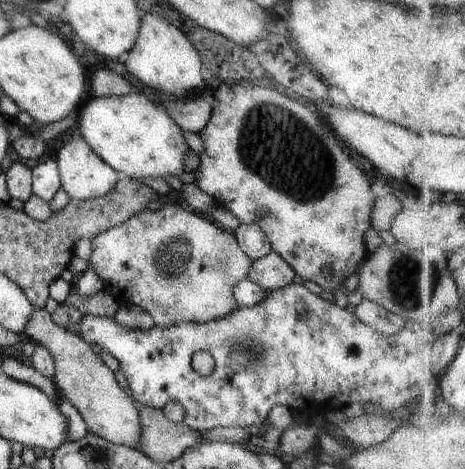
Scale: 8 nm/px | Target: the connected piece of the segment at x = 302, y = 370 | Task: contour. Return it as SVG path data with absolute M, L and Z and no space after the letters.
M293 280L291 283L289 283L287 286L277 288L275 290L267 290L264 292L263 298L261 298L258 302L255 302L253 306L249 307L239 307L237 306L235 309L231 310L229 314L223 316L223 318L217 318L215 320L209 320L209 322L201 323L201 322L181 322L181 323L175 323L171 324L171 326L158 326L153 325L149 330L131 330L131 328L123 328L123 326L119 326L117 322L115 322L115 318L111 316L95 316L95 315L84 315L81 320L79 320L77 324L78 328L78 334L80 337L87 342L87 344L90 344L94 349L103 349L108 354L111 354L115 360L117 360L120 370L123 373L123 376L125 376L127 380L127 386L129 387L129 390L131 391L131 397L134 401L139 402L139 404L142 404L142 406L151 407L152 409L162 409L163 406L169 402L179 402L181 406L183 406L184 409L184 417L182 420L182 423L185 426L189 426L191 430L196 430L203 432L205 430L209 430L211 428L217 428L217 427L244 427L244 426L256 426L258 428L261 427L261 424L265 418L267 418L267 414L269 414L269 410L273 408L273 406L282 405L286 408L290 409L290 411L299 411L300 413L305 413L307 410L307 407L311 406L311 401L315 402L315 404L321 404L321 402L325 402L327 400L327 408L341 408L341 406L345 406L345 404L362 404L364 402L381 402L381 406L383 408L393 408L393 406L401 406L401 404L406 404L407 406L410 406L410 408L414 408L416 406L415 396L417 394L423 394L423 390L429 390L429 395L431 394L431 390L433 390L433 384L435 384L435 372L433 372L434 369L434 362L431 362L431 359L429 358L431 356L431 350L434 350L433 344L435 344L435 334L433 334L433 328L431 328L432 322L424 323L424 322L413 322L413 321L404 321L403 326L401 326L401 330L399 332L395 332L395 334L387 335L387 334L379 334L379 332L375 332L373 328L370 326L367 326L366 324L363 324L361 320L358 318L355 318L355 314L348 312L345 308L341 306L337 306L336 303L333 303L329 300L323 299L319 296L319 293L317 293L317 290L315 290L313 287L305 288L301 284L301 281Z

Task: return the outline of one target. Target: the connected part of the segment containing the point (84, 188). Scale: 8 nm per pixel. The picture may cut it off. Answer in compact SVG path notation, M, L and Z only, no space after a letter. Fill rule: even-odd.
M79 136L61 144L61 150L57 150L55 154L55 162L57 162L61 190L69 198L77 201L103 196L120 177L120 174L104 163Z

